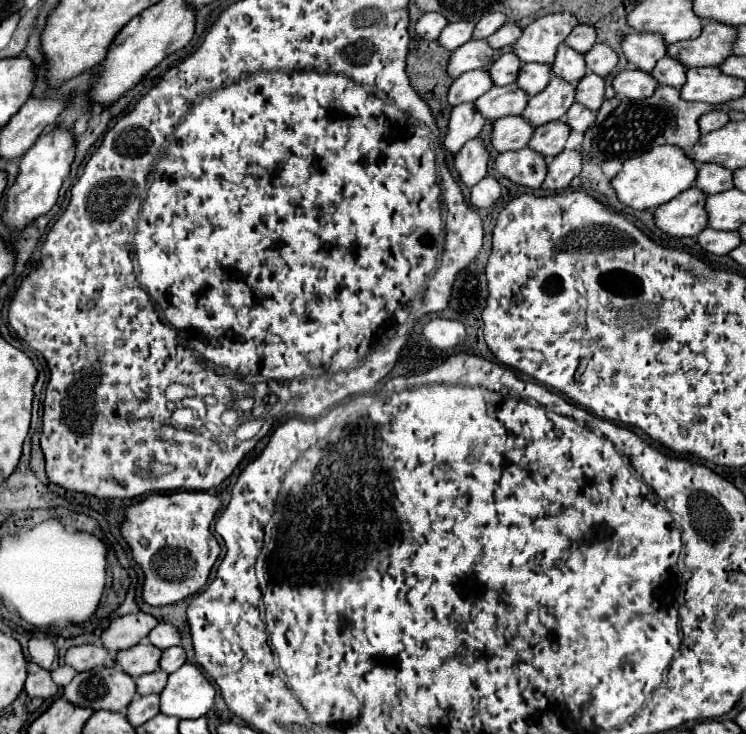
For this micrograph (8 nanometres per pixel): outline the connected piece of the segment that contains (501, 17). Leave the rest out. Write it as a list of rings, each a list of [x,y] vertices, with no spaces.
[[[488,13],[484,15],[476,29],[474,29],[474,39],[488,39],[492,33],[496,33],[496,29],[500,29],[504,23],[508,21],[508,17],[504,13]]]

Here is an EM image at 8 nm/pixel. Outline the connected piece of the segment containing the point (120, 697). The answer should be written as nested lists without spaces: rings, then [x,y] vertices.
[[[118,665],[76,673],[64,687],[64,697],[80,707],[94,711],[122,711],[136,695],[136,679],[124,673]]]

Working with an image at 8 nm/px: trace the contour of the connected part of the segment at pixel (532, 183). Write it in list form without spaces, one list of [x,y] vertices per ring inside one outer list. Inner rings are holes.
[[[530,147],[500,153],[494,161],[496,171],[500,171],[506,179],[526,185],[530,189],[540,189],[546,175],[548,175],[548,163],[546,157],[532,151]]]

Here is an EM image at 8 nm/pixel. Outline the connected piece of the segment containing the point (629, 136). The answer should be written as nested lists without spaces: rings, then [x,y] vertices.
[[[660,85],[652,97],[644,101],[634,101],[628,97],[612,97],[606,99],[604,105],[598,109],[596,125],[586,131],[584,139],[584,151],[586,155],[598,159],[598,161],[610,161],[610,159],[632,159],[650,147],[672,143],[678,147],[684,147],[686,151],[700,139],[700,127],[698,119],[704,113],[722,109],[720,105],[708,105],[708,103],[688,103],[680,97],[680,93],[674,87]]]

